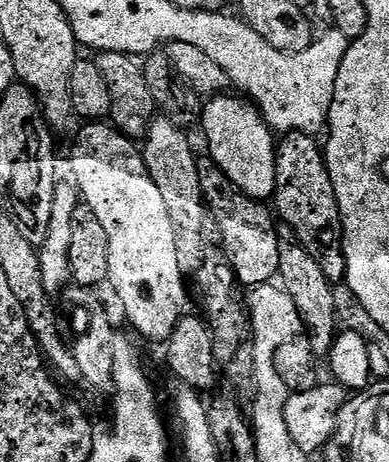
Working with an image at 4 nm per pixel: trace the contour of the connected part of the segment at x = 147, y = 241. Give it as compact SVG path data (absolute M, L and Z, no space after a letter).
M87 123L84 126L71 149L71 173L75 176L71 177L82 204L88 205L105 227L105 236L109 239L109 285L115 288L128 323L143 336L166 342L185 316L183 304L187 301L183 265L179 262L180 234L173 220L169 219L164 197L147 169L140 146L110 123Z

